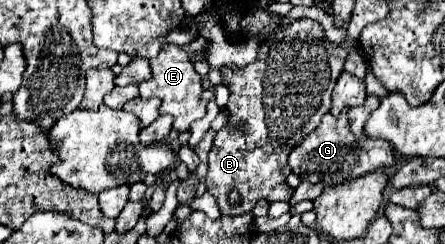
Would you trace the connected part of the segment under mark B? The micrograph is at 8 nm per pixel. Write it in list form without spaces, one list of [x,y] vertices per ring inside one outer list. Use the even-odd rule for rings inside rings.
[[[296,19],[282,31],[268,37],[260,55],[244,69],[222,67],[224,85],[230,89],[226,109],[232,113],[230,123],[246,121],[244,131],[224,127],[216,133],[208,153],[206,189],[218,201],[220,213],[250,211],[256,201],[290,201],[292,187],[286,185],[290,167],[286,163],[290,151],[320,125],[322,115],[330,109],[330,93],[342,71],[346,51],[330,43],[314,19]],[[238,191],[240,203],[230,205],[228,195]]]

